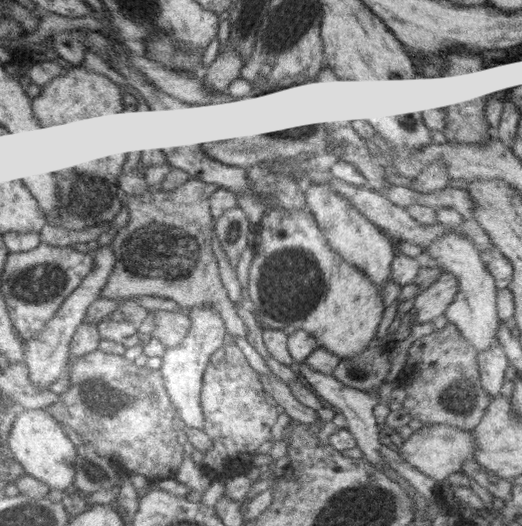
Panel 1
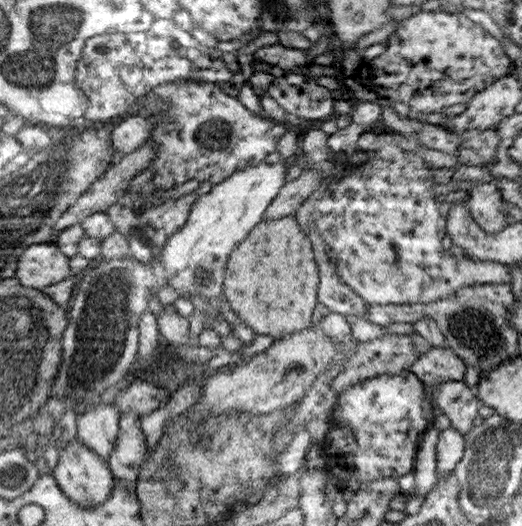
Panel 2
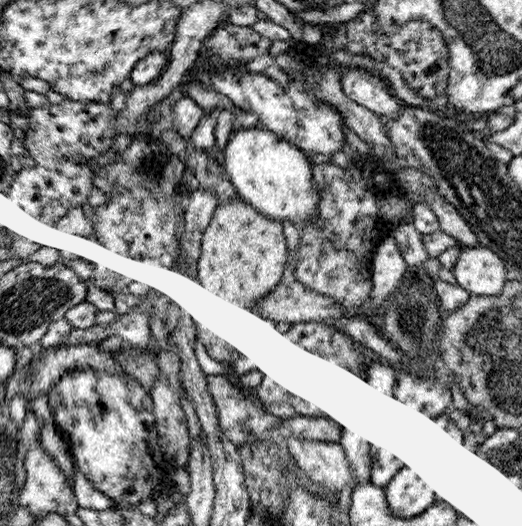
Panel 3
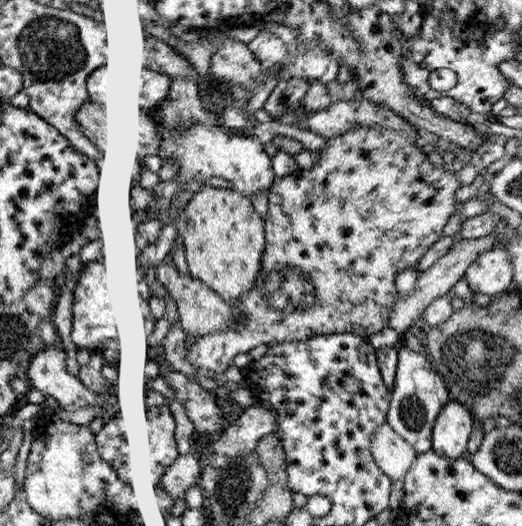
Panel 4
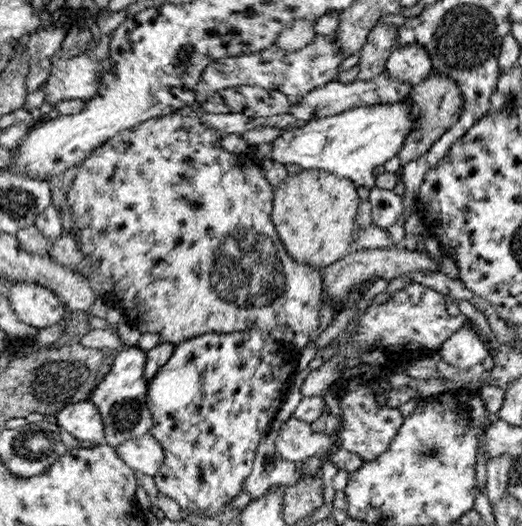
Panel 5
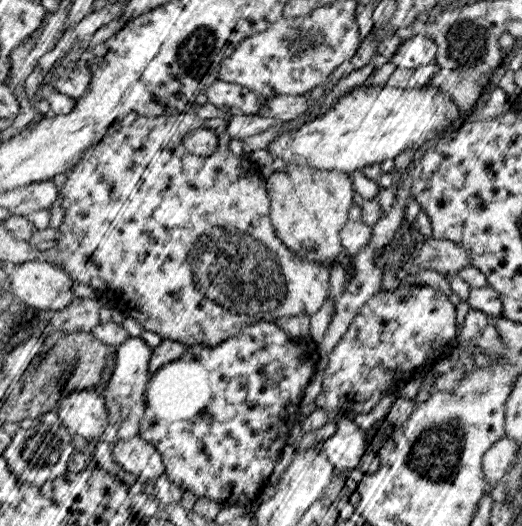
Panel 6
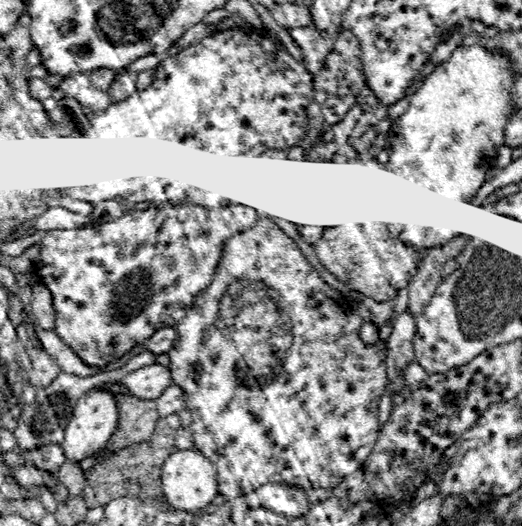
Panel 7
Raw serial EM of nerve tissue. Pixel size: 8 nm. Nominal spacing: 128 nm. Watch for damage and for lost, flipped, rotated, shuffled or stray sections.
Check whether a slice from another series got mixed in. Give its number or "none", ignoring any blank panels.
1

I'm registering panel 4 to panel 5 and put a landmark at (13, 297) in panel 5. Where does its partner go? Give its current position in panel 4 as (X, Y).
(513, 264)

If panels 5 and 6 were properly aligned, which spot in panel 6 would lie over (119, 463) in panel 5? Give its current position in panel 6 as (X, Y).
(122, 471)

